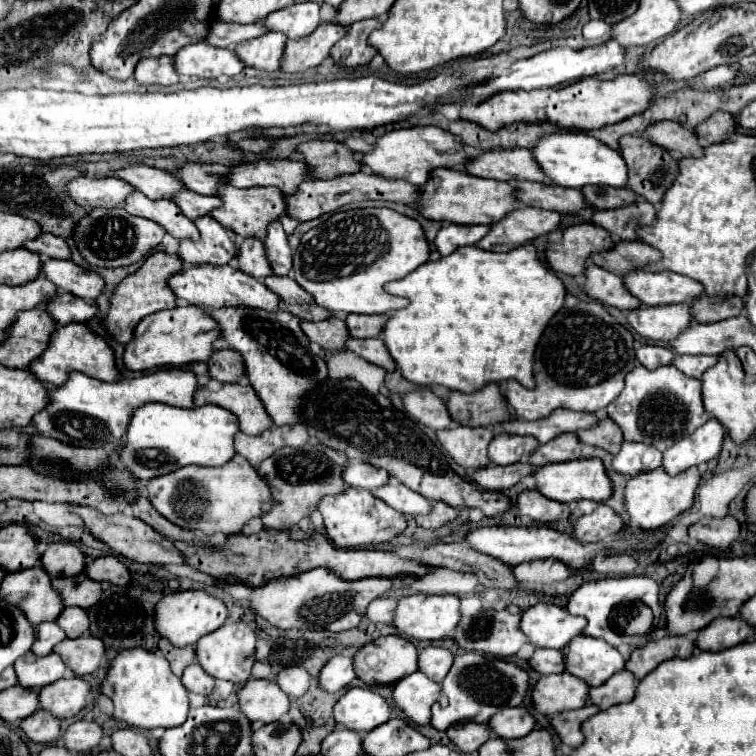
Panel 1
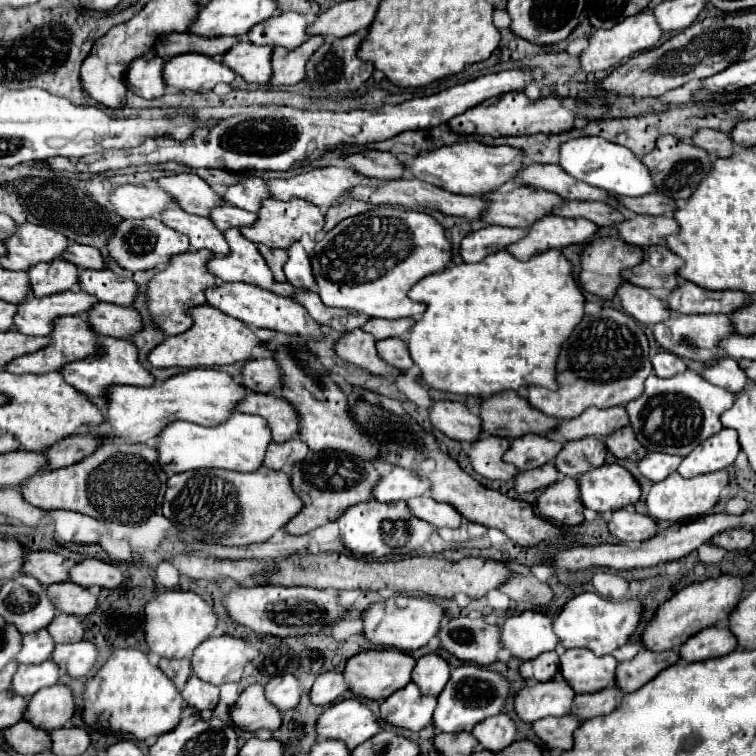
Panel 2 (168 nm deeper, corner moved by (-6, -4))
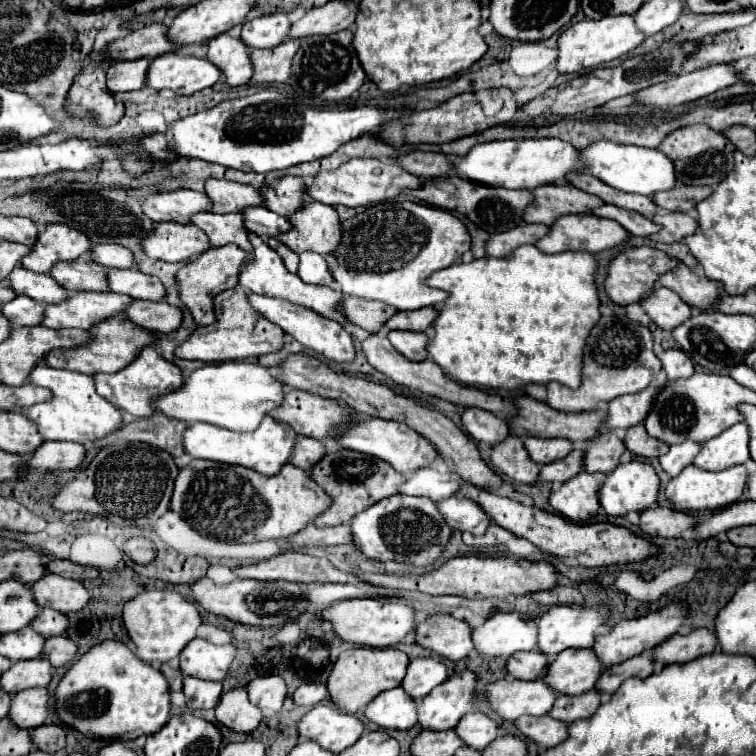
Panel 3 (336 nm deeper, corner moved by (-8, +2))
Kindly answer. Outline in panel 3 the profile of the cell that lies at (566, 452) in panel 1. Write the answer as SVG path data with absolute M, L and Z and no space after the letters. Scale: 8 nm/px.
M600 432L600 436L588 440L582 466L586 472L608 474L614 466L618 466L618 458L624 450L624 442L614 432Z

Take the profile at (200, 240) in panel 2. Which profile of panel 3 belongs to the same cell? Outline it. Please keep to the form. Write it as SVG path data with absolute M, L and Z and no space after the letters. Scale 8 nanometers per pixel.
M198 212L190 218L200 230L206 232L212 246L224 246L228 242L236 244L244 252L252 252L252 246L246 238L246 228L240 220L240 214L214 214L214 212Z

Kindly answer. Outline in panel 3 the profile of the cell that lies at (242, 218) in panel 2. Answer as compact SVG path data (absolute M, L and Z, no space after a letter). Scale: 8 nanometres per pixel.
M248 206L244 210L240 210L240 214L244 216L244 226L250 232L256 234L266 234L266 236L276 236L284 230L288 230L288 220L264 206Z

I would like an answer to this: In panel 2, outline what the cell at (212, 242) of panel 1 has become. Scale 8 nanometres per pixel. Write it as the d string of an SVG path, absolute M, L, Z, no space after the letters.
M238 228L224 232L232 252L228 256L216 256L208 262L208 270L224 282L246 282L270 290L280 296L294 296L298 288L288 282L276 282L266 260L258 252L258 246L242 236Z

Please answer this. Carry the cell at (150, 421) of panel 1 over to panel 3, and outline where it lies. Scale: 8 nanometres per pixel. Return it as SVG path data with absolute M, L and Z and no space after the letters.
M264 416L264 420L260 422L260 426L254 432L232 432L232 430L226 430L226 428L220 428L214 424L194 422L186 428L184 438L182 438L184 450L192 458L238 464L238 466L252 468L266 476L276 474L284 466L284 462L288 462L294 442L296 442L296 432L292 432L286 424L280 424L270 416Z

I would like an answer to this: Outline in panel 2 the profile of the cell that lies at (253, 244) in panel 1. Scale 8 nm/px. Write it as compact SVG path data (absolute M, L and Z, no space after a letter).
M258 246L260 254L264 256L264 260L268 262L274 278L278 282L284 282L286 276L284 276L284 264L286 264L286 250L276 250L276 248L268 248L268 246Z

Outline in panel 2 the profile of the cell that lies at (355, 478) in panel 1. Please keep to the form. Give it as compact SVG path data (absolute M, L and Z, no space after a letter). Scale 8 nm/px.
M394 468L388 476L384 476L374 486L374 498L378 502L394 502L394 500L410 500L430 492L430 480L414 474L406 468Z

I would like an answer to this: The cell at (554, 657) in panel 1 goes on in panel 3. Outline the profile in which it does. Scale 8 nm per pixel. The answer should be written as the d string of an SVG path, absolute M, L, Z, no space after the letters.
M516 652L508 658L506 670L518 680L538 680L546 674L548 656L544 652Z

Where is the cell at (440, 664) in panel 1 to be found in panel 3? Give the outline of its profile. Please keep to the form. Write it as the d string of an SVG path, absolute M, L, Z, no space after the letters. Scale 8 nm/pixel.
M432 656L414 658L408 664L408 672L402 682L402 688L414 700L422 700L424 696L428 696L432 692L432 688L442 684L446 678L448 678L448 670L440 660L436 660Z

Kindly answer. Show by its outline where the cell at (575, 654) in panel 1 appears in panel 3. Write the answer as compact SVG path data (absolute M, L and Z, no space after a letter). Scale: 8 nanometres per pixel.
M568 648L550 660L546 680L558 694L582 694L596 686L602 662L594 650Z

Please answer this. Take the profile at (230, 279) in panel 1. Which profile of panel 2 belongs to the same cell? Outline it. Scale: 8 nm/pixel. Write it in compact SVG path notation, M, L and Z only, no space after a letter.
M220 282L214 290L206 292L208 304L216 306L218 310L222 310L228 316L234 316L250 326L256 328L268 328L268 330L276 330L276 332L286 332L286 334L298 334L298 336L310 336L310 338L322 338L320 332L320 324L314 322L314 318L310 318L310 314L306 312L304 306L300 306L296 300L292 298L284 298L278 296L274 292L262 290L258 286L250 286L250 284L228 284L228 282Z

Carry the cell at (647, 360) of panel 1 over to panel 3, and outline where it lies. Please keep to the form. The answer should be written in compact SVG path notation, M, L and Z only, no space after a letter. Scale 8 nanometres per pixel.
M670 348L658 354L662 368L666 370L666 376L670 380L678 380L678 378L688 378L694 372L694 364L692 360L678 348Z

